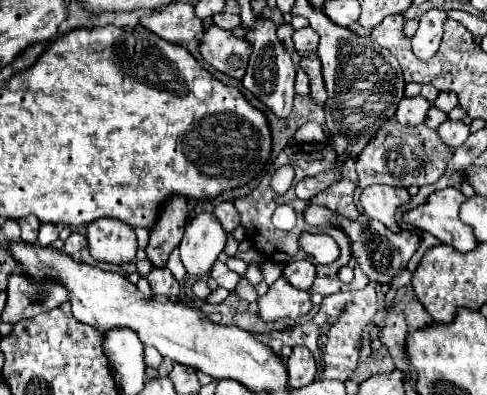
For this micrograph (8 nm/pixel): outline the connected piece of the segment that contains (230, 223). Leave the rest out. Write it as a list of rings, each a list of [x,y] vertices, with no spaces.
[[[222,201],[220,205],[216,205],[214,215],[218,217],[218,221],[220,221],[220,225],[224,227],[226,233],[232,233],[240,225],[238,211],[234,211],[234,205],[230,201]]]

